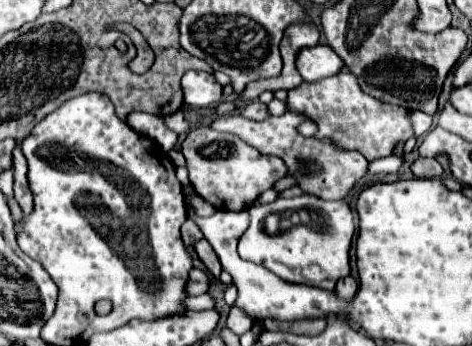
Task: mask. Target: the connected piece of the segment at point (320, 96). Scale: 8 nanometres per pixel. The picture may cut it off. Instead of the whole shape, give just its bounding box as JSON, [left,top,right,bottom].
[287,70,413,162]

